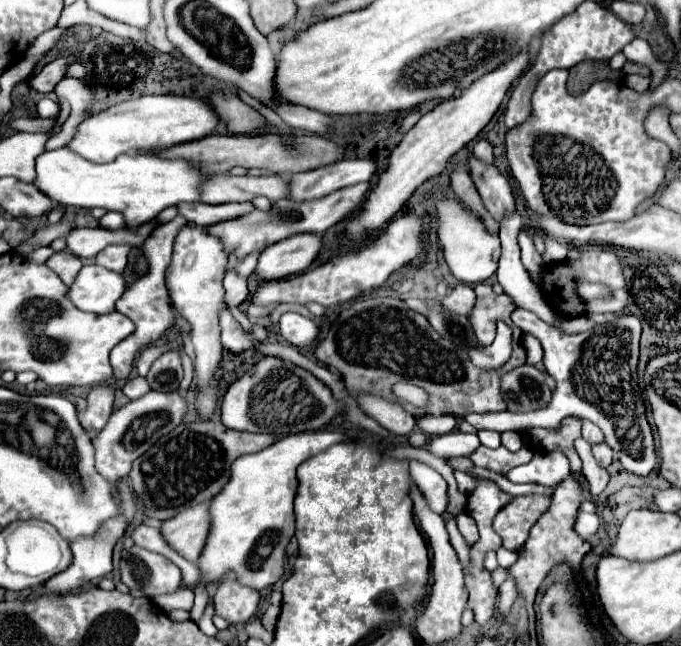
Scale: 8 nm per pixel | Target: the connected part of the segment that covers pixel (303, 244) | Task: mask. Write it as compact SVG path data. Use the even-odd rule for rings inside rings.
M302 233L270 245L260 253L254 275L262 281L276 281L304 271L320 251L320 237Z

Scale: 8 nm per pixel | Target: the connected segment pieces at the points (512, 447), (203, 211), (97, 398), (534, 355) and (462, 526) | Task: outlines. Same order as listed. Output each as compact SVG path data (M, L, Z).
M507 431L501 434L501 443L509 451L515 452L522 446L522 437L518 432Z
M180 203L178 215L186 217L188 223L194 225L212 225L216 221L234 219L248 211L252 211L252 203L226 203L226 205L206 205L206 203Z
M100 385L100 387L92 387L90 395L88 395L88 405L86 411L82 411L78 415L80 425L84 427L84 431L100 431L104 429L104 425L108 423L108 417L112 413L112 403L114 403L114 389Z
M522 335L520 345L526 349L526 361L534 367L542 367L542 347L540 341L532 335Z
M460 513L460 515L456 517L456 521L458 521L458 529L460 529L464 541L472 547L472 545L478 541L478 529L476 529L476 523L474 523L472 517L466 515L466 513Z

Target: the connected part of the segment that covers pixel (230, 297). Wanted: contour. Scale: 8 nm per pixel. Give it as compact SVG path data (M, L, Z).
M230 269L224 277L224 301L226 301L226 307L232 309L232 307L238 307L242 301L246 301L248 297L248 285L246 285L246 279L244 277L238 277L234 273L234 269Z

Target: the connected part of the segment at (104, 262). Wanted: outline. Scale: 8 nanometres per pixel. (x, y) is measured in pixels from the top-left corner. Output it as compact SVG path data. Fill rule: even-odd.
M108 245L106 249L102 249L96 255L96 265L106 267L110 271L122 273L126 263L128 263L128 253L130 253L132 245Z

